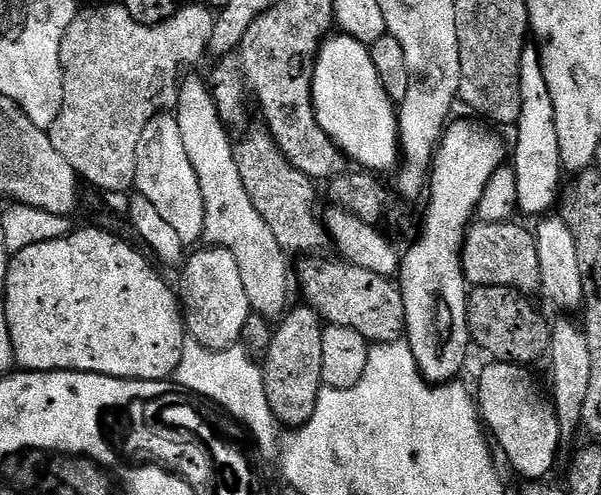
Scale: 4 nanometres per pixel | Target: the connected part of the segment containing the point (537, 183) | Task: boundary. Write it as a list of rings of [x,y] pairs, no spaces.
[[[528,44],[520,56],[520,116],[516,127],[514,142],[512,138],[512,172],[516,176],[516,210],[521,214],[538,214],[546,216],[550,210],[559,205],[560,189],[558,185],[564,179],[562,161],[560,160],[560,140],[556,140],[556,112],[552,108],[552,92],[548,92],[548,80],[544,80],[542,55],[534,44]]]

